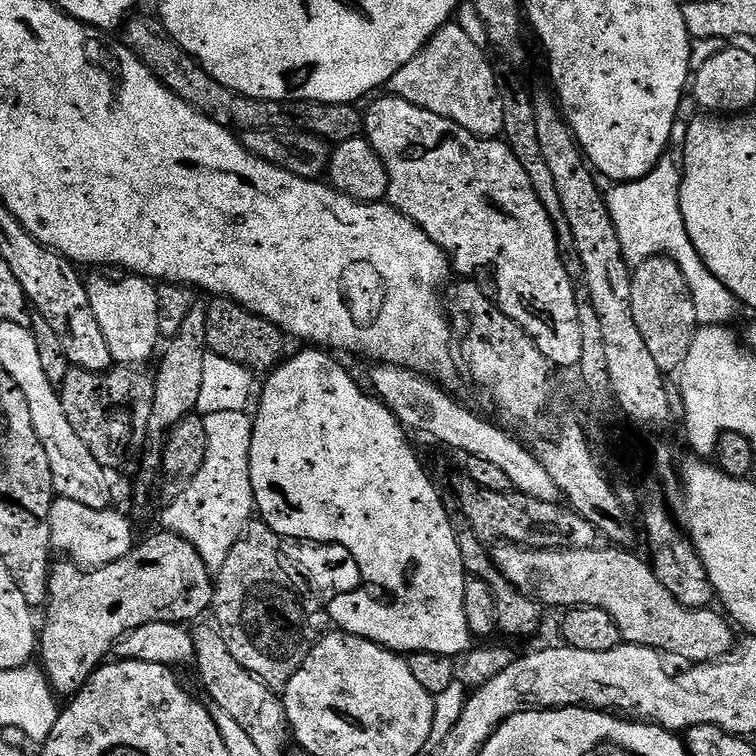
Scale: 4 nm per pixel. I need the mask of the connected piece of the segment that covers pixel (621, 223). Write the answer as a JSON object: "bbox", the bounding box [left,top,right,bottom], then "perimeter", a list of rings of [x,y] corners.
{"bbox":[606,158,742,325],"perimeter":[[[665,158],[637,180],[626,180],[611,185],[607,189],[606,199],[610,218],[614,222],[614,230],[618,234],[618,242],[622,246],[624,260],[630,266],[646,262],[655,256],[668,256],[682,270],[686,282],[690,286],[690,298],[694,298],[694,314],[697,325],[709,324],[731,325],[732,319],[742,312],[742,305],[735,294],[726,290],[714,274],[702,262],[698,250],[694,250],[694,242],[690,242],[690,234],[686,230],[686,222],[682,218],[680,205],[680,181],[682,168],[671,158]]]}

